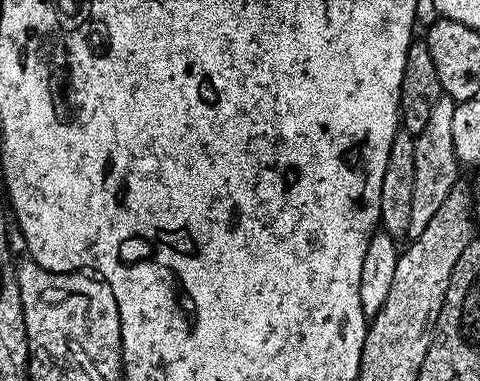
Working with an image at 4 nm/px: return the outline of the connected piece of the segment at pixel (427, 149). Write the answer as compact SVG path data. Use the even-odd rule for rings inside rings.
M444 94L441 95L439 102L435 102L435 110L431 110L427 126L423 126L423 130L415 138L415 195L411 202L411 222L408 230L410 237L423 234L427 222L431 222L435 215L435 210L439 210L443 198L447 198L454 184L458 183L459 161L451 138L451 118L455 118L456 109L457 104L454 101Z

